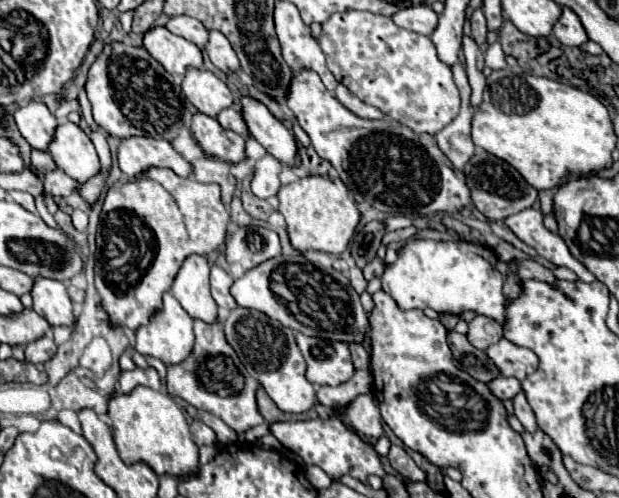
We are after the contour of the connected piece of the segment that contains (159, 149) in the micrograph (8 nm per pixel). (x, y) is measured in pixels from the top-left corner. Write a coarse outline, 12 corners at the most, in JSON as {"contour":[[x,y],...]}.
{"contour":[[121,140],[121,172],[137,176],[149,166],[191,174],[167,140]]}

